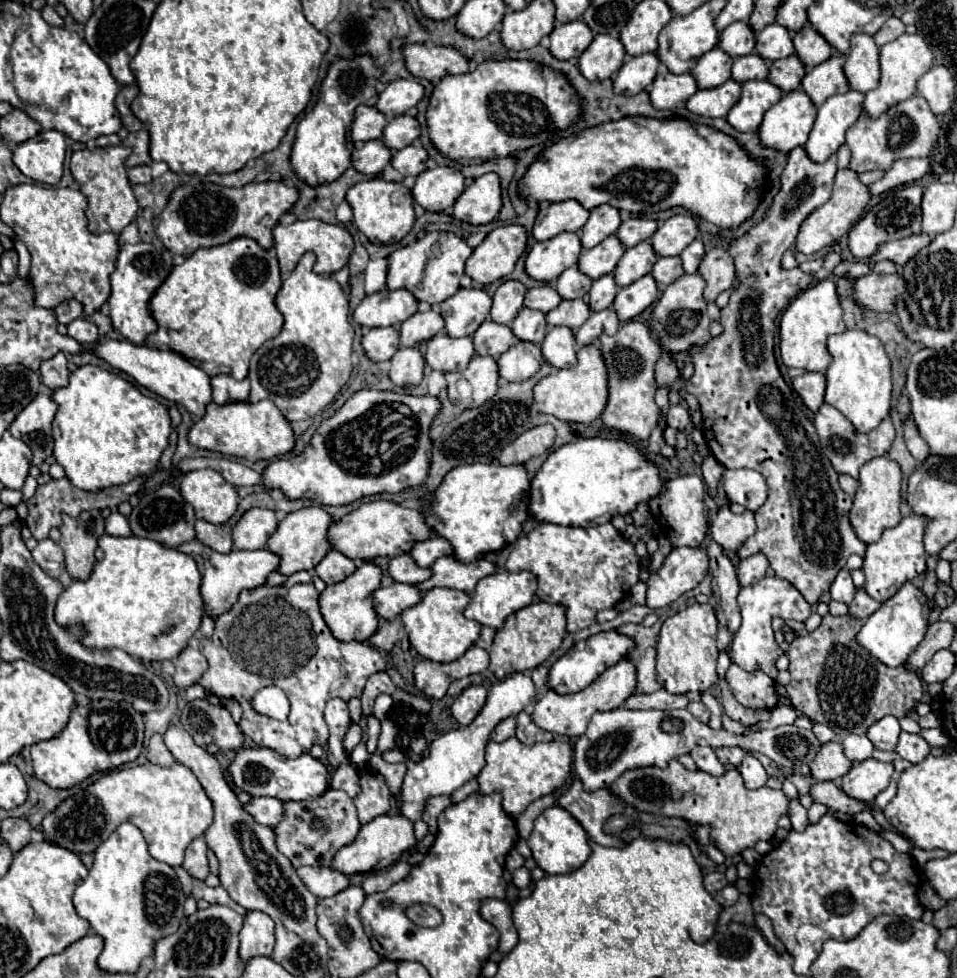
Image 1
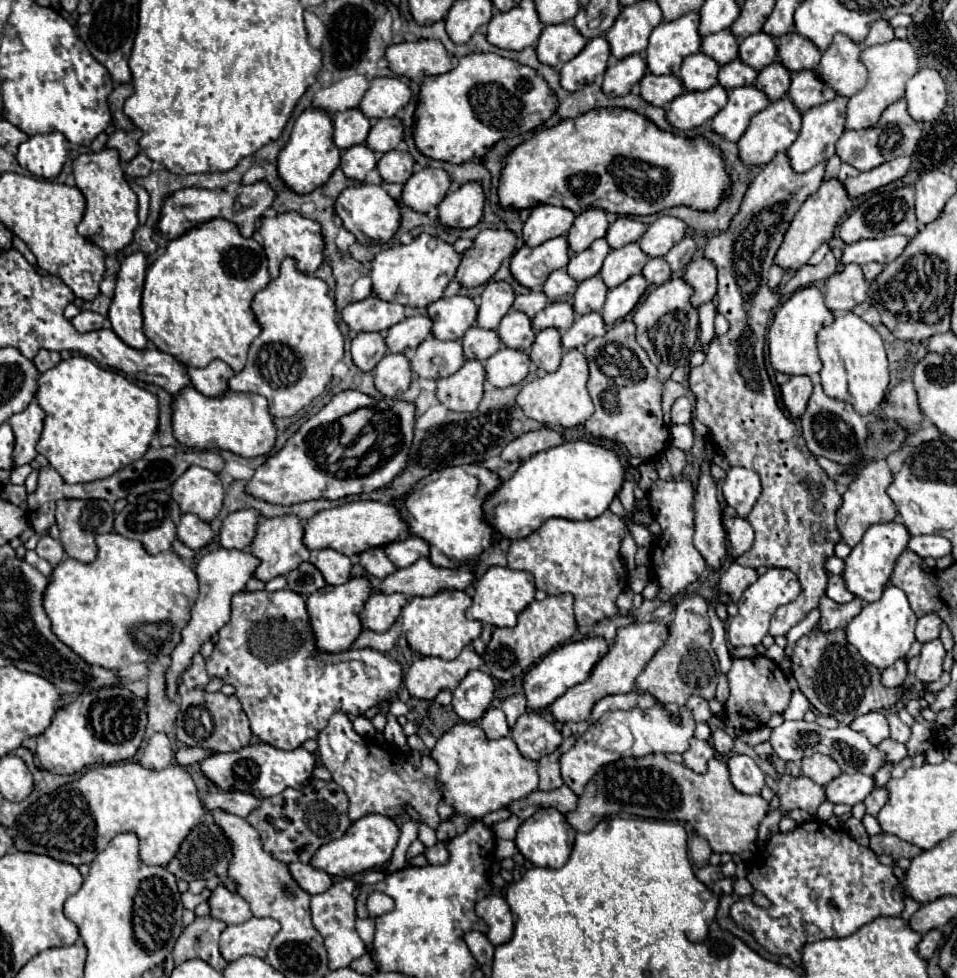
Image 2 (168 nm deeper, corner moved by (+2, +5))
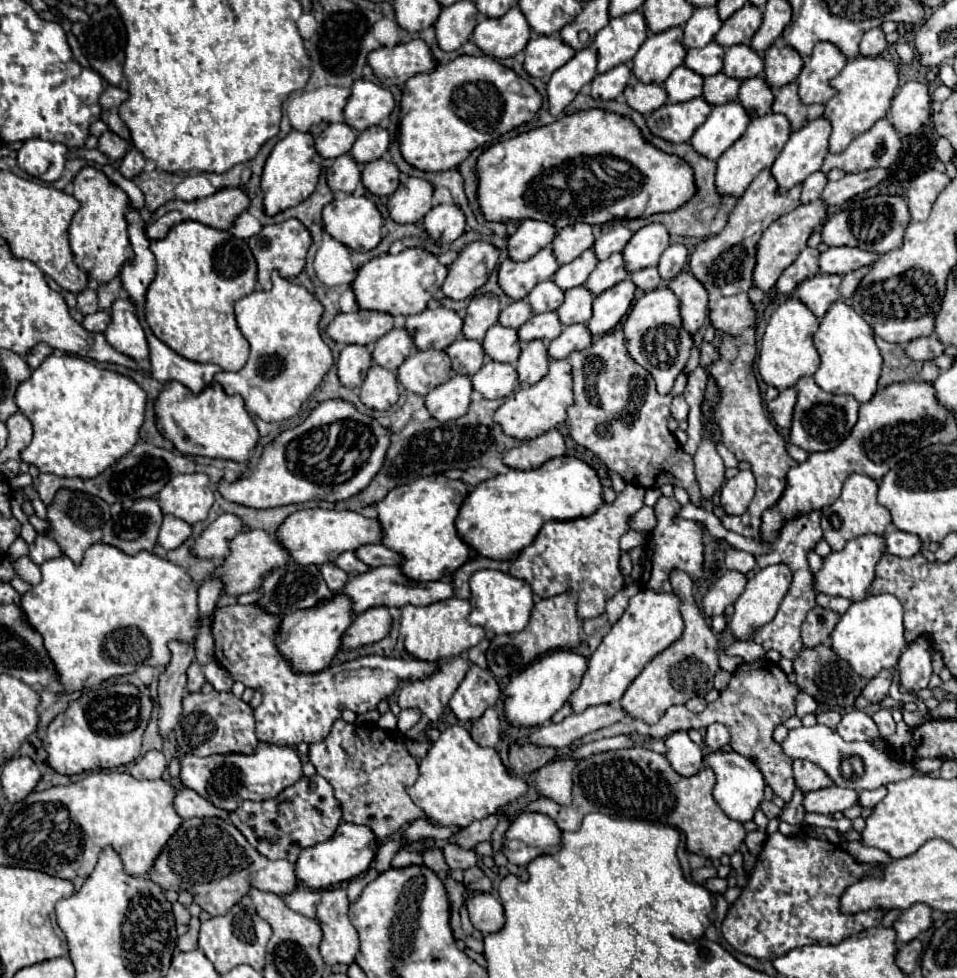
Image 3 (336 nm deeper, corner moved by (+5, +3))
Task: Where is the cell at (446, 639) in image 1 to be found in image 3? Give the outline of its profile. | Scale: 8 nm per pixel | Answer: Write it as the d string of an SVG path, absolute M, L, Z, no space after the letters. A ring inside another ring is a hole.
M448 598L434 602L430 606L404 606L400 618L400 636L404 638L404 648L418 660L436 662L436 660L450 660L466 652L468 648L476 646L484 638L482 626L470 626L468 614L472 610L470 600L462 598Z

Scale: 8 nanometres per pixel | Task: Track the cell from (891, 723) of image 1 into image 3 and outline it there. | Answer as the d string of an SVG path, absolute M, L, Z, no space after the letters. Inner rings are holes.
M862 710L846 712L836 728L844 740L876 740L880 738L876 722Z

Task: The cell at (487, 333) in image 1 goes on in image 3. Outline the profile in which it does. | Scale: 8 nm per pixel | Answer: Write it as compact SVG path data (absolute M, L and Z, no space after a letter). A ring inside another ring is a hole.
M458 338L454 344L448 346L448 356L452 360L452 370L456 374L466 374L472 376L476 374L482 364L486 362L486 352L482 342L478 340L468 340L468 338Z

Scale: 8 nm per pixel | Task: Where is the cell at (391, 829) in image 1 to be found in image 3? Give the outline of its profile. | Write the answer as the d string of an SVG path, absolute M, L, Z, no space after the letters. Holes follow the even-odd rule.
M342 822L330 840L302 850L296 862L298 884L308 886L312 890L320 890L320 888L330 888L334 884L340 884L344 880L352 880L368 870L372 858L376 856L376 850L378 850L376 836L368 826Z

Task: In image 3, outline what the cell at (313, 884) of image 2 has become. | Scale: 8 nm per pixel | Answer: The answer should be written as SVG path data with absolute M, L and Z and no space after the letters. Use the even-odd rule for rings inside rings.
M188 818L178 832L168 840L166 848L154 862L150 878L164 890L190 890L202 910L212 916L226 914L250 886L280 896L292 894L298 888L294 864L282 860L262 858L240 834L240 830L228 820L220 818ZM190 868L190 872L188 872Z

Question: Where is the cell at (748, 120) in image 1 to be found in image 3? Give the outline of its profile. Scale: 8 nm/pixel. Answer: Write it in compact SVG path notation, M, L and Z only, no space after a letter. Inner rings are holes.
M740 102L714 106L710 118L694 132L690 142L694 150L716 160L746 132L750 120L748 110Z

